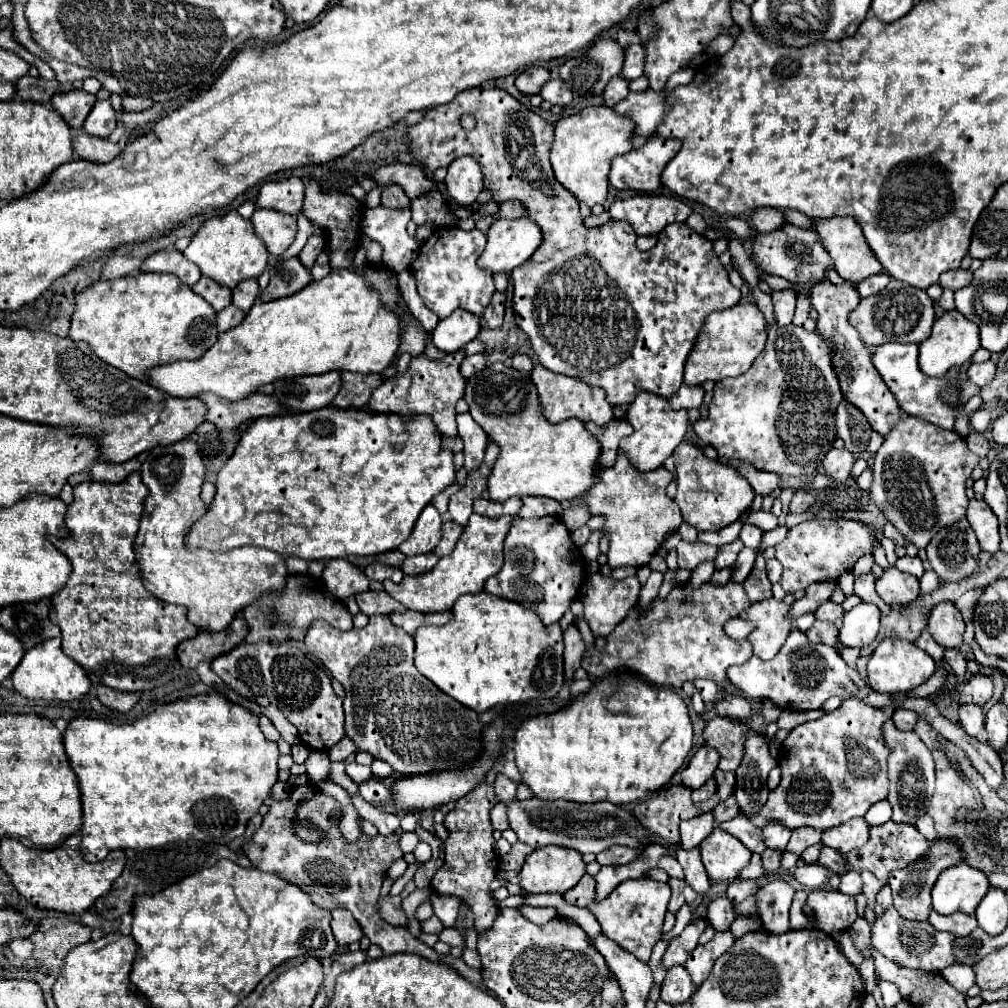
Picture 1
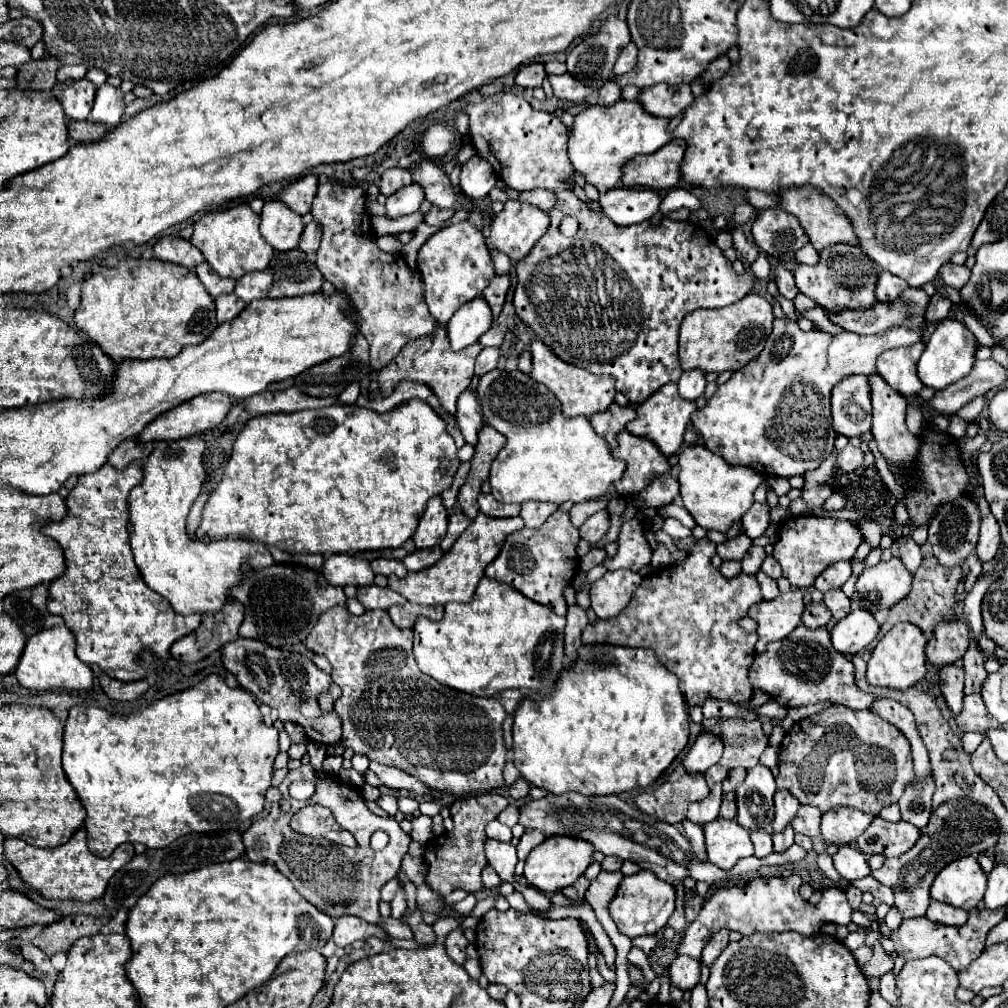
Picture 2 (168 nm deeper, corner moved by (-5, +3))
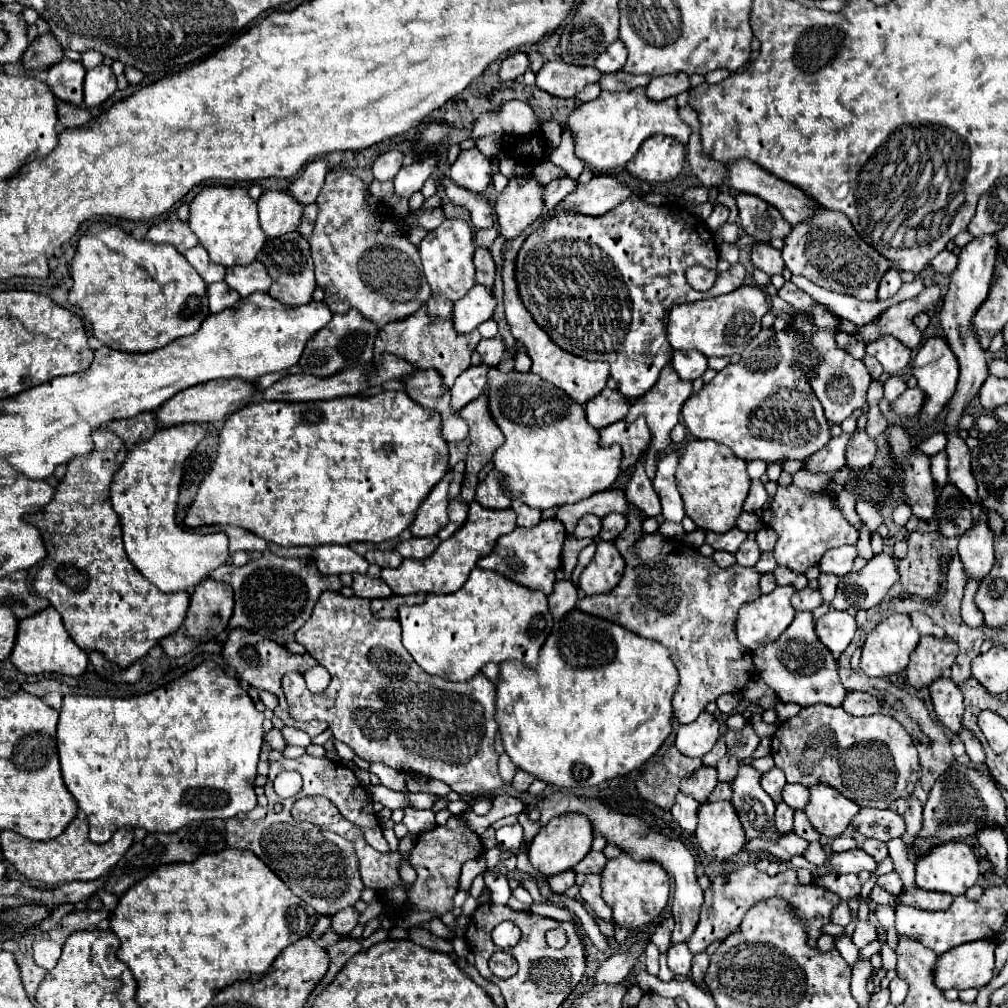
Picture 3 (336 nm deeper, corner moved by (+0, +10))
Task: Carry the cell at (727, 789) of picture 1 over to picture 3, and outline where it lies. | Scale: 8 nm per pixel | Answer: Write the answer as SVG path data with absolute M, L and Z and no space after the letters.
M726 753L718 761L718 765L716 765L716 769L718 769L718 781L732 783L736 779L736 775L738 775L738 767L740 767L740 761L732 753Z

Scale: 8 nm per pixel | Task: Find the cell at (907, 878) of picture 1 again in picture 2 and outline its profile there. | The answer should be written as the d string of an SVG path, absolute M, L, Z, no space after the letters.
M951 800L943 806L939 806L937 810L933 810L933 816L923 830L921 840L917 840L917 844L909 852L905 852L905 856L885 860L885 864L879 870L875 870L873 876L881 884L893 888L895 906L899 908L903 918L925 916L927 906L931 902L929 888L931 888L933 880L937 878L937 874L949 862L961 858L963 854L973 856L973 854L993 848L997 842L997 834L999 834L997 820L987 808L983 808L979 804L965 804L965 800L955 800L955 802Z

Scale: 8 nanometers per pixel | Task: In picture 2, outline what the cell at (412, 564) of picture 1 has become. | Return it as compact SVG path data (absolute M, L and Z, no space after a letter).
M435 546L435 548L427 548L427 550L415 550L413 554L405 556L403 558L403 564L409 572L417 572L417 570L423 570L423 568L429 568L431 564L435 564L439 558L443 556L441 548Z

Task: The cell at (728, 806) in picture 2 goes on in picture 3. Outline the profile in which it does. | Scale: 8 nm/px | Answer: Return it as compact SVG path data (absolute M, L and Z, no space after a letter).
M718 783L716 787L714 787L714 793L710 793L708 795L708 801L720 801L720 799L732 799L732 787L730 787L730 783Z

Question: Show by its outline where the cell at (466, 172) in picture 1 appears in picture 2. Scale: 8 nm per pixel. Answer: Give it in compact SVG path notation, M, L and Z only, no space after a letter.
M473 156L461 168L461 188L473 200L485 198L489 190L495 186L495 182L497 182L497 176L491 164L481 156Z

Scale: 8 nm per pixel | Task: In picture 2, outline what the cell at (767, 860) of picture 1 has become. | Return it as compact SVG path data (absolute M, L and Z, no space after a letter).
M787 828L785 832L781 834L773 834L773 846L775 846L775 852L785 852L793 846L793 830Z

